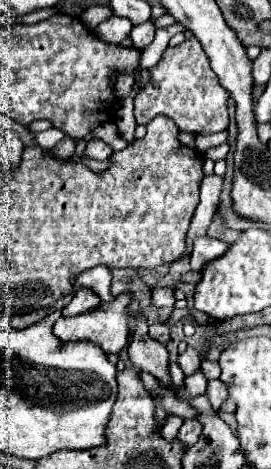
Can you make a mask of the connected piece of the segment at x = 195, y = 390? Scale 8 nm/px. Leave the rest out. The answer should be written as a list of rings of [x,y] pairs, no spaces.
[[[201,368],[191,374],[191,376],[185,376],[181,388],[173,388],[169,386],[177,398],[189,398],[189,396],[197,396],[197,394],[205,394],[205,386],[207,386],[207,378],[205,374],[201,372]]]

